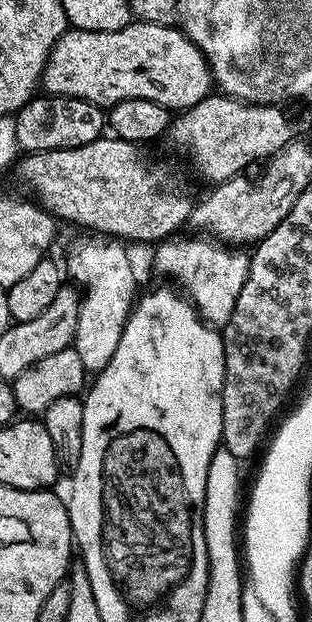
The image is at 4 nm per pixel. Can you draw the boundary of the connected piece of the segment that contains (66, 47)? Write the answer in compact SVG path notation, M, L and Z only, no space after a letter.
M132 21L117 32L89 32L88 30L68 29L51 49L47 58L41 86L48 95L65 98L84 98L93 104L110 108L121 100L144 98L166 106L172 112L182 112L193 108L212 93L213 79L207 57L187 39L182 29L161 24L145 24Z

